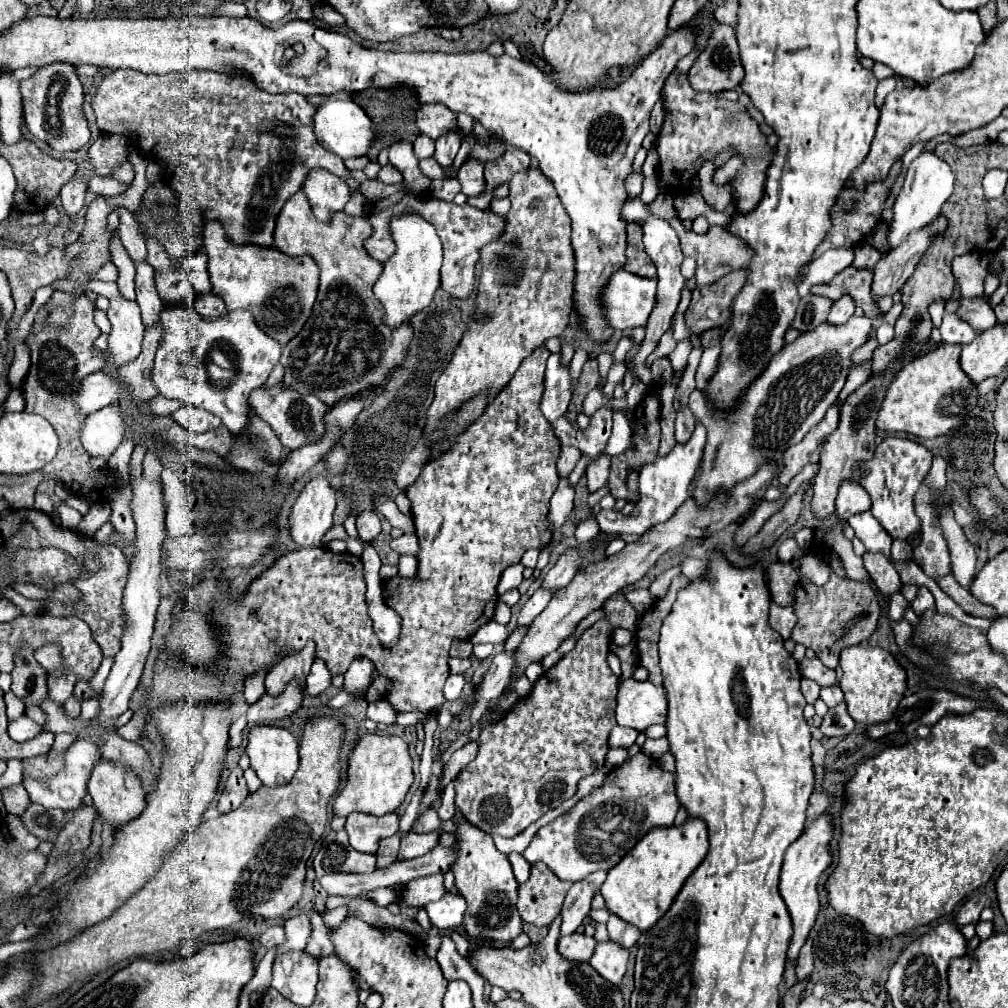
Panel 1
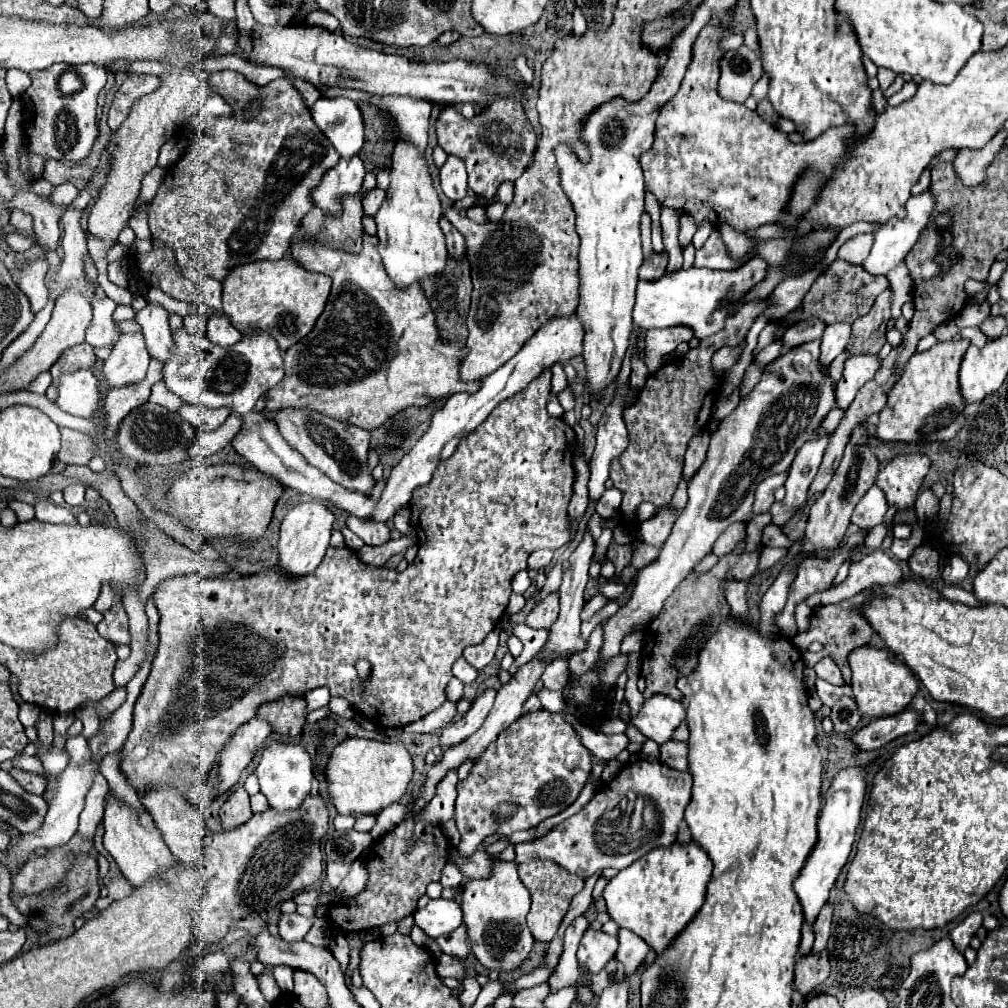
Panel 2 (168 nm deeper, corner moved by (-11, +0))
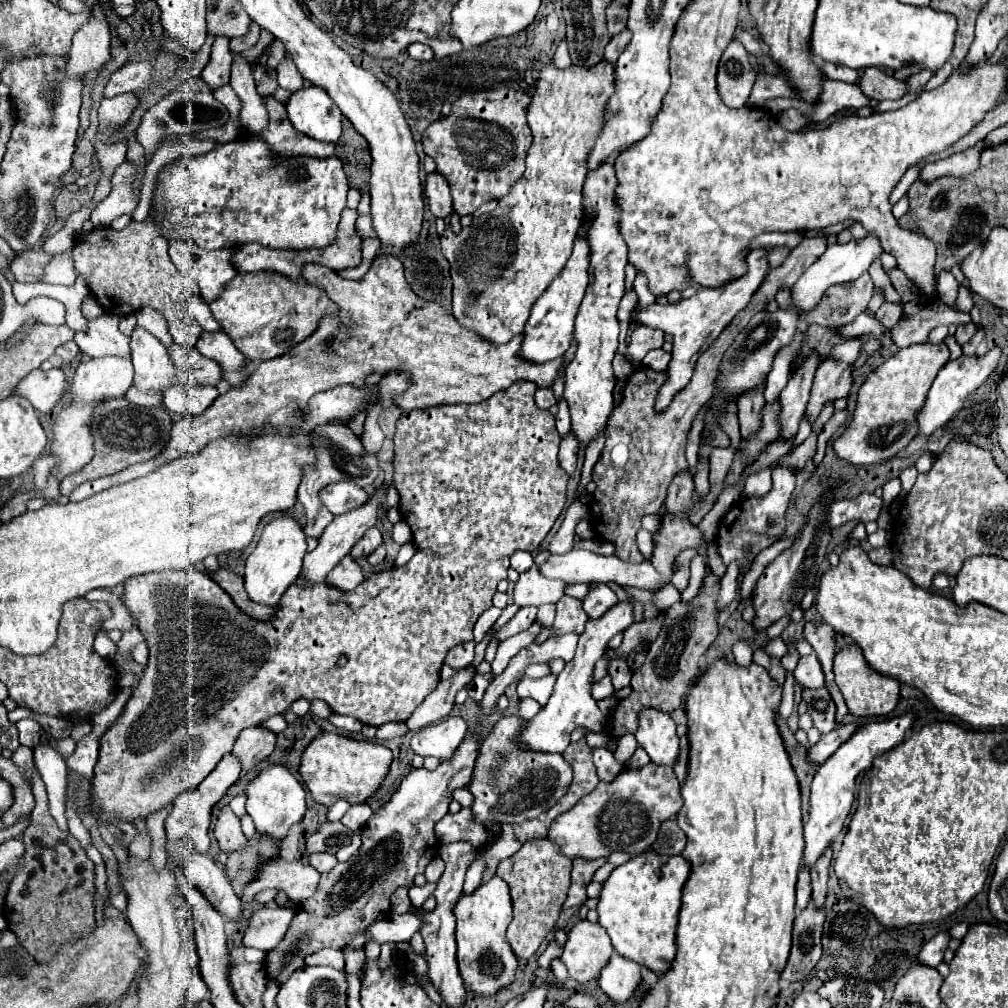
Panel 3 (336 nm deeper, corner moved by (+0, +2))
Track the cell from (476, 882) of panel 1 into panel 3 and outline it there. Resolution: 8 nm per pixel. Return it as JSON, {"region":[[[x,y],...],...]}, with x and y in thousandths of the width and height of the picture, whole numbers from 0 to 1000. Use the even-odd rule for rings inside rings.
{"region":[[[488,870],[468,888],[460,888],[452,896],[452,953],[460,979],[474,989],[492,987],[510,973],[514,953],[504,938],[502,920],[508,912],[508,892],[504,878],[496,870]]]}

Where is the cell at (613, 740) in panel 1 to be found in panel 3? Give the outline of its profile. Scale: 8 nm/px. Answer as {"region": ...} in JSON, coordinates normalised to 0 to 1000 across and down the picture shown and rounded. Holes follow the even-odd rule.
{"region":[[[589,743],[589,759],[593,763],[595,775],[609,775],[617,763],[617,759],[603,743]]]}

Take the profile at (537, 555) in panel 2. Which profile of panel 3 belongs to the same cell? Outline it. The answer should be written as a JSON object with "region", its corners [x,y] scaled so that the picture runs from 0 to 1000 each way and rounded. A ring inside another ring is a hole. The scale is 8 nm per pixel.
{"region":[[[514,547],[514,549],[510,549],[510,551],[506,553],[506,563],[508,563],[510,566],[514,566],[514,568],[524,566],[528,561],[530,561],[530,557],[528,557],[528,549]]]}

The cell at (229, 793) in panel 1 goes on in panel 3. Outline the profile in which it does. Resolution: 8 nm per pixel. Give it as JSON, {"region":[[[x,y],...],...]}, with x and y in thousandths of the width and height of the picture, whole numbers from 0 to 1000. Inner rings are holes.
{"region":[[[228,801],[220,803],[216,816],[212,820],[212,830],[216,832],[218,844],[220,846],[230,846],[230,844],[238,844],[244,840],[244,830],[238,822],[238,814],[236,811],[230,807]]]}

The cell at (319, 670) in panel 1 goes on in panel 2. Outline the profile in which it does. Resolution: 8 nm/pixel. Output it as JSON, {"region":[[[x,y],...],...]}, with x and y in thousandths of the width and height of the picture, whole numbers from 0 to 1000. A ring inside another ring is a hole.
{"region":[[[314,682],[314,684],[311,684],[303,689],[303,695],[305,695],[307,705],[322,701],[326,697],[326,684],[324,682]]]}

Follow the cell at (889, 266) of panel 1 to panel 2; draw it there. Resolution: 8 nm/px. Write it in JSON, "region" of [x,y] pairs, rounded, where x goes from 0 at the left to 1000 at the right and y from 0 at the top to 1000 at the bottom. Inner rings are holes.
{"region":[[[884,287],[876,289],[860,313],[846,320],[846,330],[840,346],[844,352],[872,350],[878,340],[880,318],[884,316]]]}

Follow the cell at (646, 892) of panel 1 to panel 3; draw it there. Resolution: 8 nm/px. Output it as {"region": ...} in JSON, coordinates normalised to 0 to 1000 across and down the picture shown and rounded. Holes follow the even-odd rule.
{"region":[[[637,846],[623,856],[611,860],[601,872],[595,896],[593,916],[603,924],[613,947],[643,959],[651,967],[661,965],[671,945],[669,928],[675,904],[677,880],[685,868],[685,856],[679,850]]]}

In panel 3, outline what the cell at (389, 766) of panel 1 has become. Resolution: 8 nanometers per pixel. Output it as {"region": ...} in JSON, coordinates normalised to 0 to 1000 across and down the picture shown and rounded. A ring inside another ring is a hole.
{"region":[[[317,727],[310,737],[302,743],[298,755],[298,769],[308,783],[312,795],[319,799],[331,799],[335,793],[343,793],[347,799],[365,795],[381,771],[385,769],[389,757],[389,745],[377,737],[353,735],[333,727]]]}

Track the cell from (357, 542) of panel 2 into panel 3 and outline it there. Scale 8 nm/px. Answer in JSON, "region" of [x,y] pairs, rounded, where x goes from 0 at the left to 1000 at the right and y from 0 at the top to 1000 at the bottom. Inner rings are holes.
{"region":[[[321,422],[313,426],[313,434],[312,434],[312,441],[313,441],[313,449],[315,449],[315,457],[313,463],[304,463],[302,465],[302,475],[298,479],[296,485],[296,497],[302,503],[302,529],[306,533],[317,533],[323,525],[323,521],[331,515],[329,511],[325,511],[325,505],[319,501],[315,489],[333,477],[351,477],[355,483],[367,483],[373,473],[375,473],[375,449],[363,449],[357,436],[353,432],[349,432],[349,428],[345,424],[333,424],[333,422]]]}

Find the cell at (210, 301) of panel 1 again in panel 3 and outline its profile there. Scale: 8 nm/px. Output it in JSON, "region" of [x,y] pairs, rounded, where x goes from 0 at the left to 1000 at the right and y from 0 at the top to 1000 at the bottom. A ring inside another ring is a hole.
{"region":[[[220,328],[216,330],[202,330],[200,336],[196,338],[194,346],[214,358],[218,362],[220,368],[220,376],[228,382],[228,384],[238,384],[244,378],[244,356],[242,352],[232,344],[232,340],[228,338],[228,334]]]}

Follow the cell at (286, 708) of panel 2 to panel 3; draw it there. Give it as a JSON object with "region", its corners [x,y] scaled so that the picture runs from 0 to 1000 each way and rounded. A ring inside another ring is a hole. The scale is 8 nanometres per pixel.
{"region":[[[246,721],[242,723],[232,741],[230,741],[230,749],[238,753],[240,765],[238,765],[238,773],[244,771],[244,767],[248,767],[258,755],[262,755],[274,739],[274,729],[260,723],[260,721]]]}

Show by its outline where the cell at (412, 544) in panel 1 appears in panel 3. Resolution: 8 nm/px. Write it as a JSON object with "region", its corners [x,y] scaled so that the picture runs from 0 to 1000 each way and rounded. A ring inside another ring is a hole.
{"region":[[[343,551],[331,564],[329,568],[325,568],[325,580],[333,582],[333,584],[341,584],[341,586],[347,586],[351,584],[353,580],[359,578],[359,566],[357,566],[357,561],[347,553]]]}

